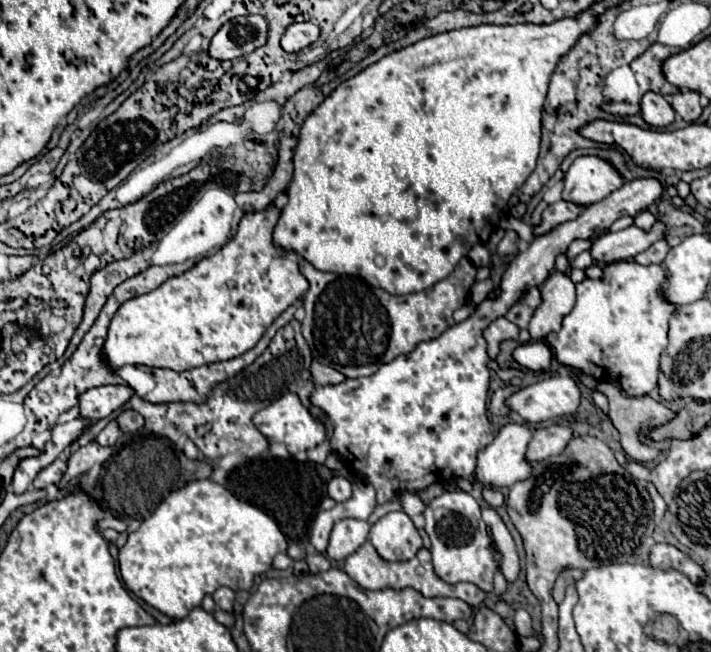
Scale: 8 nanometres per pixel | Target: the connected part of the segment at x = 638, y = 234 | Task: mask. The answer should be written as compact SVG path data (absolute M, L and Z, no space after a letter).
M656 222L650 232L644 232L636 226L630 226L620 232L604 232L594 240L590 254L596 264L612 264L622 260L632 260L638 252L644 252L652 242L664 236L664 224Z

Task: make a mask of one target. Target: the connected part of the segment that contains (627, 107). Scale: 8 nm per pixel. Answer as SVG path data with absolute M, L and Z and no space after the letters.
M610 102L608 106L604 106L604 110L616 114L616 116L632 116L632 114L638 114L640 112L640 106L636 104L628 104L628 102Z

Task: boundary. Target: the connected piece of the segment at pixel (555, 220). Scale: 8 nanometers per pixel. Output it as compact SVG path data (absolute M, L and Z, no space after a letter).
M556 202L556 204L550 204L544 212L542 212L542 220L540 224L536 224L532 230L534 230L534 236L542 236L546 232L550 232L552 228L556 228L558 224L566 222L566 220L574 220L578 214L582 212L580 206L572 204L572 202Z

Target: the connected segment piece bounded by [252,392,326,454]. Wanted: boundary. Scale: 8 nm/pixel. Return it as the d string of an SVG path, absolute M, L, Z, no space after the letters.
M288 392L284 396L280 396L278 400L274 400L272 404L268 404L268 408L262 408L260 412L256 412L256 416L252 418L252 422L256 424L256 428L270 440L276 444L282 444L288 448L290 454L298 454L298 452L306 452L314 446L318 446L324 438L326 438L326 430L324 426L312 418L312 414L300 404L298 396Z

